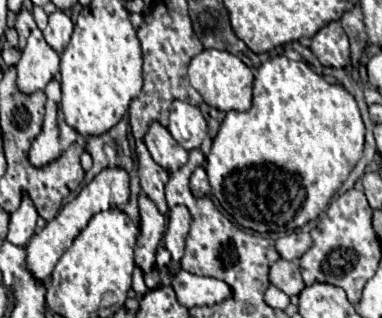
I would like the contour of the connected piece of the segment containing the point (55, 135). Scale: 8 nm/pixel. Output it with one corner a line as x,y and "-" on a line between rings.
54,78
44,88
48,100
46,100
46,114
44,114
44,126
42,134
34,140
30,148
30,162
34,166
44,166
60,152
64,152
70,144
78,140
78,132
70,128
64,120
64,114
60,110
60,82

